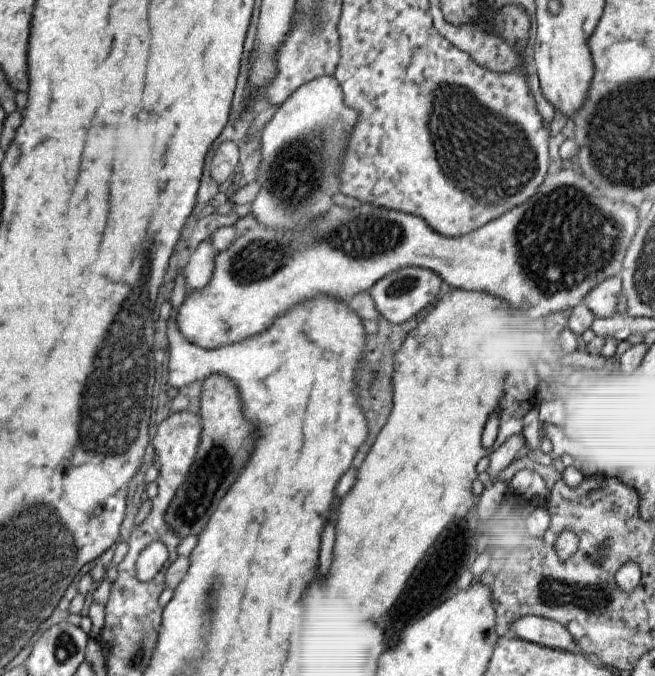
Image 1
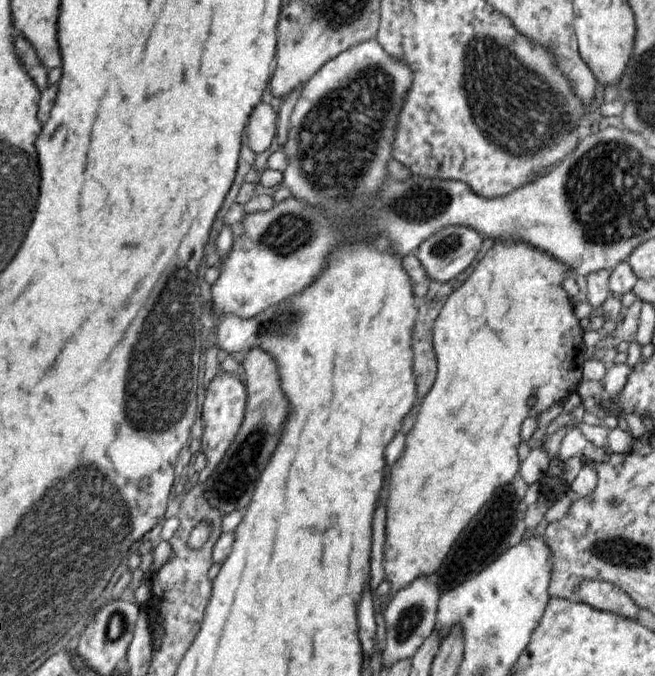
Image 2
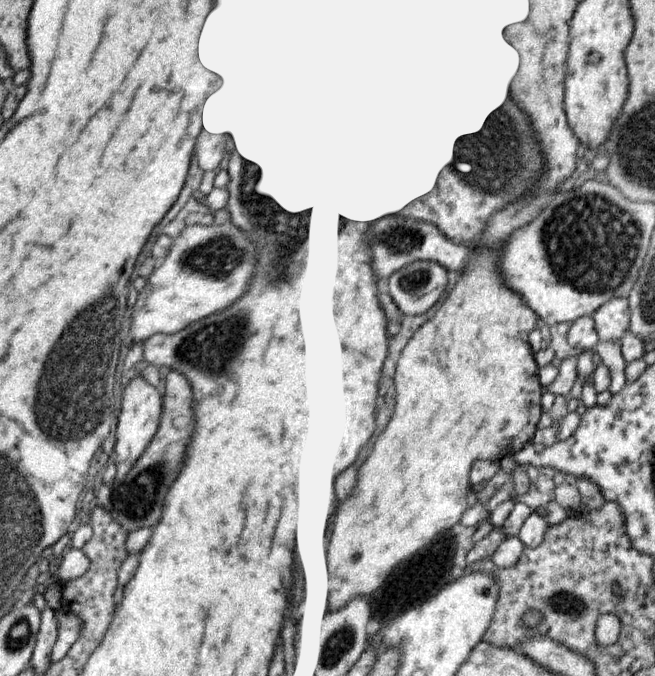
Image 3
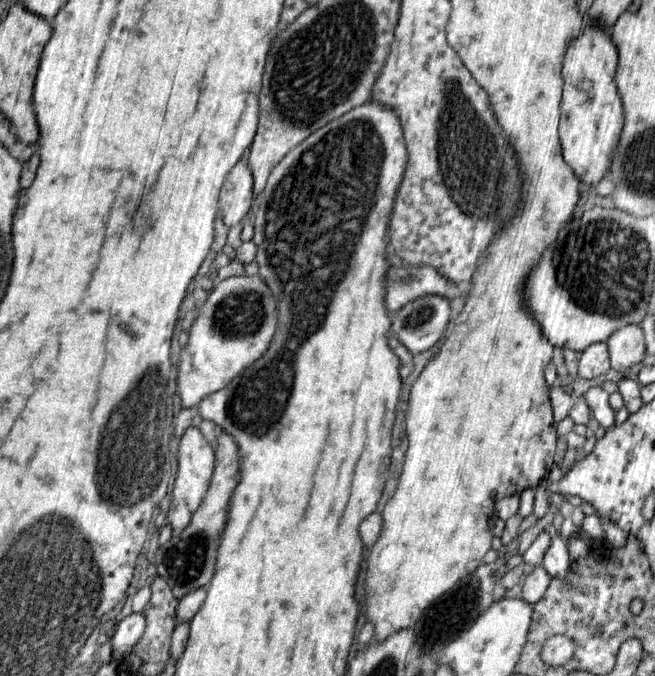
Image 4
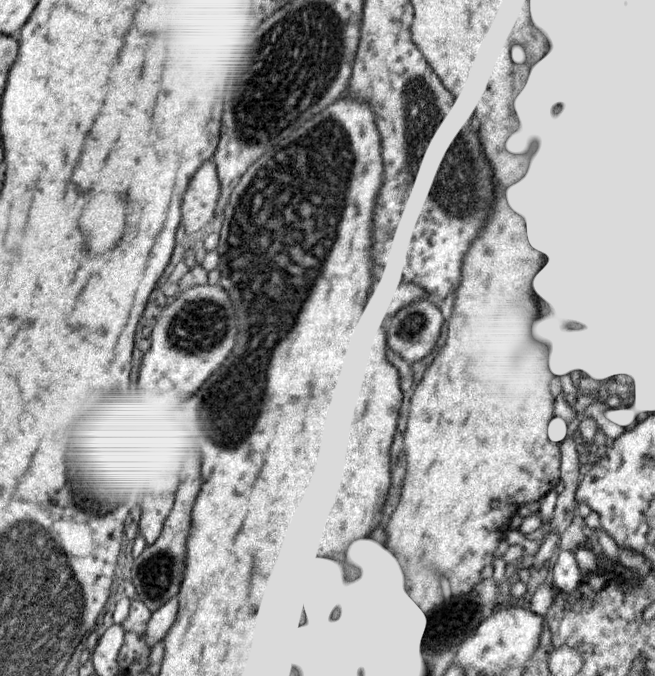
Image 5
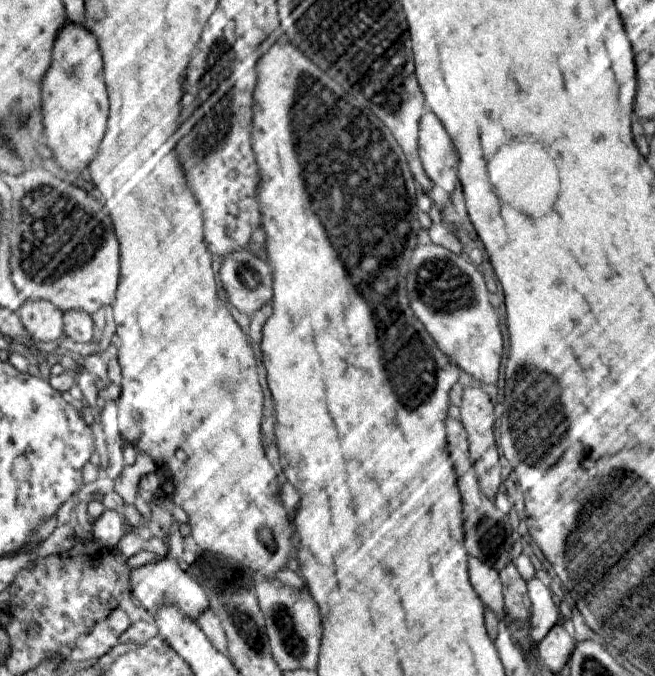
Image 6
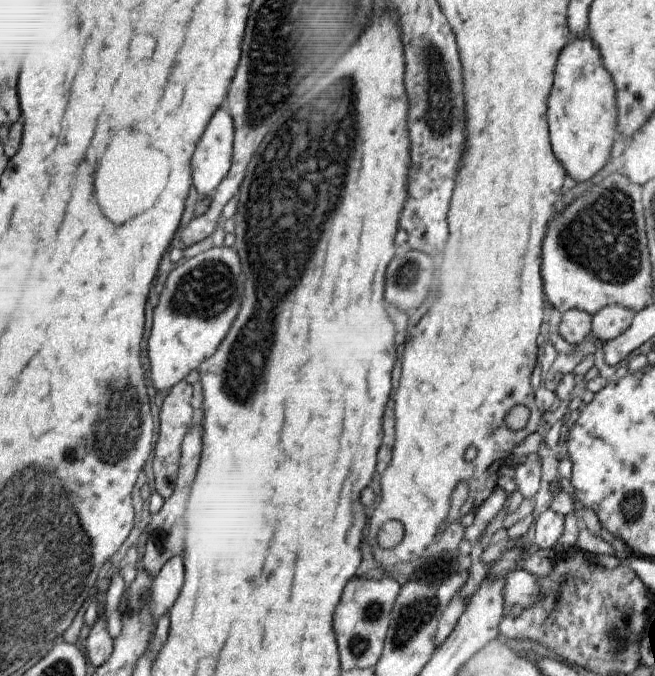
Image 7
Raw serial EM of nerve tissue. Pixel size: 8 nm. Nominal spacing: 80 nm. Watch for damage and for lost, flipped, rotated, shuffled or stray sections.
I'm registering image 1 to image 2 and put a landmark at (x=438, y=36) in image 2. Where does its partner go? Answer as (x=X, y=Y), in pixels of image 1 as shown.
(x=403, y=74)

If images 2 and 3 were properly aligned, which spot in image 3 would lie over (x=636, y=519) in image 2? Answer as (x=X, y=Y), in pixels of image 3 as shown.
(x=580, y=572)

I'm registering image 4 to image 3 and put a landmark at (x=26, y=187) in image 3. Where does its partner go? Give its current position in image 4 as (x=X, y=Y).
(x=59, y=253)

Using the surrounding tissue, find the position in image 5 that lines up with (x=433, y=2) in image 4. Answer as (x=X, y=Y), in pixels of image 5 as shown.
(x=397, y=6)

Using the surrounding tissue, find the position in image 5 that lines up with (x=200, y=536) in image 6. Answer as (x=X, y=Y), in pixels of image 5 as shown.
(x=471, y=582)

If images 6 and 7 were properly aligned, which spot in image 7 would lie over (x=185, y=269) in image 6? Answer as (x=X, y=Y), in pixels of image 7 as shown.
(x=469, y=269)

